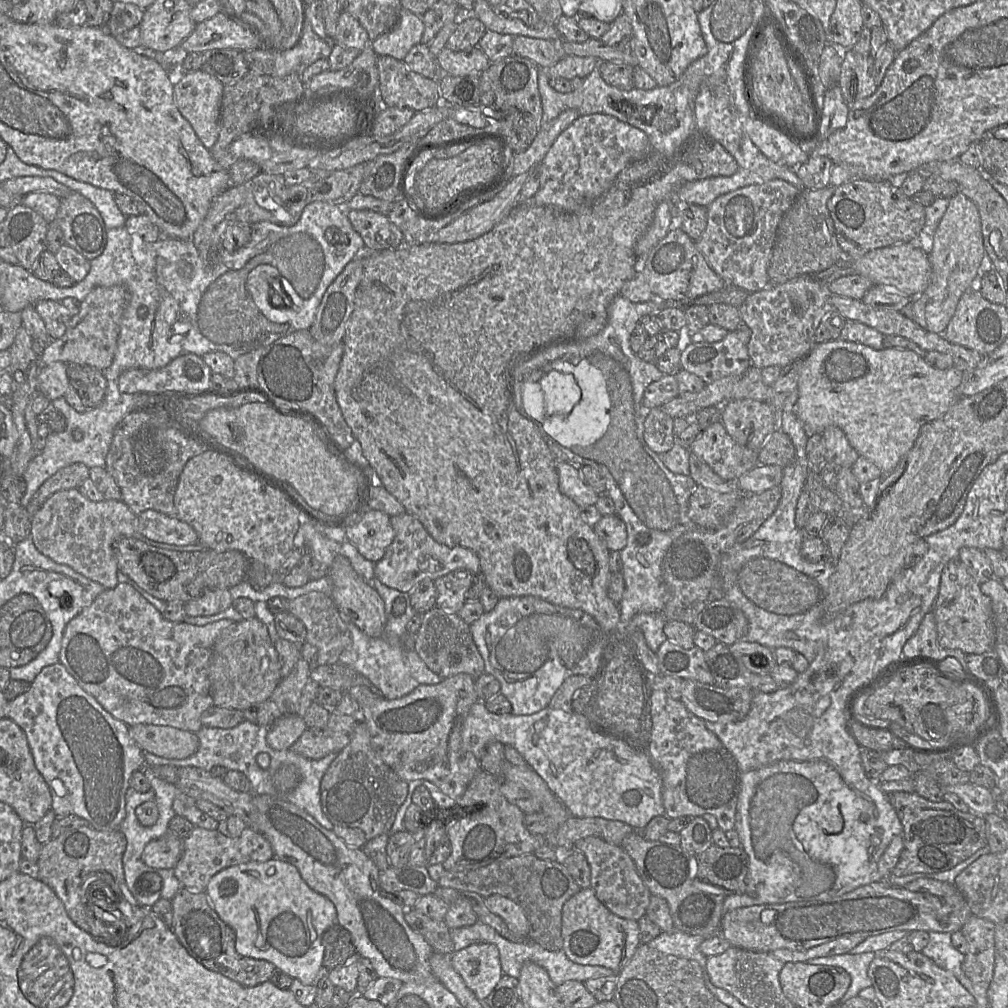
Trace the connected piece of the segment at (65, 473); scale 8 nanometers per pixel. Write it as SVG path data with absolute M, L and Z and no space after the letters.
M79 462L58 470L39 487L31 498L31 501L26 506L29 515L32 517L54 493L79 488L89 478L89 470L90 468L87 465Z

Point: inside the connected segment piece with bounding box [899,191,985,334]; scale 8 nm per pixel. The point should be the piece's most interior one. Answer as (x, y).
(955, 247)

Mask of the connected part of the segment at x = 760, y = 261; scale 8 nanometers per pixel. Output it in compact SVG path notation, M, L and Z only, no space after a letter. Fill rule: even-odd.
M773 179L720 195L707 207L706 229L694 242L709 267L726 285L734 285L749 293L769 286L767 269L776 231L799 193L792 184Z

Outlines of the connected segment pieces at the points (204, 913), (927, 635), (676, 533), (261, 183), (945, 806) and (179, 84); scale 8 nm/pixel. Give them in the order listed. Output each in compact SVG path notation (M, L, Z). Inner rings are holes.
M181 888L171 899L172 931L186 950L204 967L247 987L269 981L276 967L269 961L243 956L236 951L236 935L213 909L205 892Z
M932 611L923 617L916 632L906 641L902 648L902 656L913 658L929 656L943 661L946 657L956 658L967 671L965 653L959 649L945 649L938 644L936 622Z
M619 294L613 299L611 304L609 305L607 324L598 334L585 339L557 342L547 346L543 346L541 348L537 348L527 357L519 361L511 371L511 388L513 392L514 402L518 411L523 415L526 415L525 408L527 408L529 401L542 404L544 416L538 418L542 418L542 428L540 427L540 429L543 437L545 438L545 436L549 436L563 447L566 447L566 449L558 449L558 461L564 461L579 468L586 465L596 467L606 478L606 494L608 494L614 501L616 509L615 514L618 515L625 522L628 532L627 544L620 551L621 559L623 562L622 574L625 581L625 590L623 593L623 597L618 604L620 611L620 623L622 625L628 625L632 618L638 613L662 613L664 606L668 600L668 592L662 573L662 563L665 555L672 543L683 533L700 528L688 516L689 499L697 486L696 482L692 479L690 475L681 475L671 472L662 462L660 455L652 451L644 440L644 422L650 409L647 409L643 406L643 395L647 386L650 385L652 382L660 380L664 376L664 374L657 368L654 362L646 362L639 358L639 356L635 352L633 352L630 345L631 333L633 332L638 322L640 322L640 319L642 317L647 315L656 316L660 311L665 308L680 308L684 310L687 307L690 306L686 306L686 304L674 303L674 301L660 300L657 298L653 298L652 300L644 303L634 303ZM640 535L644 535L645 538L648 538L648 541L645 544L639 543L638 537Z
M364 166L337 170L311 170L312 176L307 181L287 186L283 175L274 175L261 172L251 180L239 185L231 186L217 196L209 211L192 236L200 258L206 267L214 267L227 252L222 244L222 233L230 222L246 222L253 225L268 221L281 226L296 224L303 209L310 203L321 201L335 206L345 204L357 193L363 179Z
M893 792L888 799L903 826L903 849L892 870L893 876L944 872L987 845L987 824L982 816L959 811L944 800L929 801L916 792Z
M201 69L180 73L174 77L174 97L177 108L208 150L216 144L220 133L219 118L224 87L219 80Z

